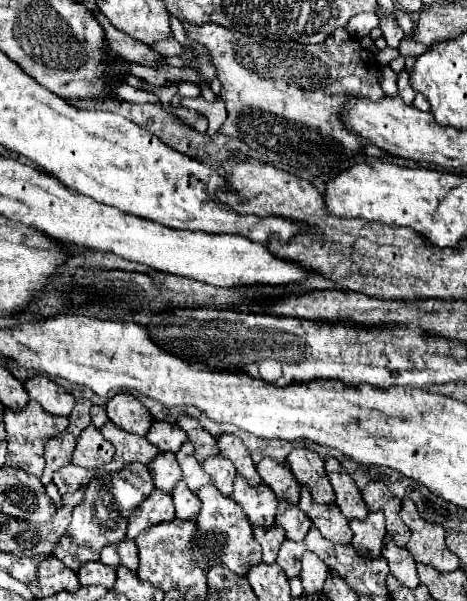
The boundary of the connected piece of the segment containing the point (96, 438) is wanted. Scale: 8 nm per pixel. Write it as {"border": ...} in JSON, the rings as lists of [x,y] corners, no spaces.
{"border":[[[90,424],[78,436],[72,464],[84,466],[88,470],[96,470],[96,468],[106,466],[112,460],[112,456],[114,456],[114,446],[98,432],[94,424]]]}

